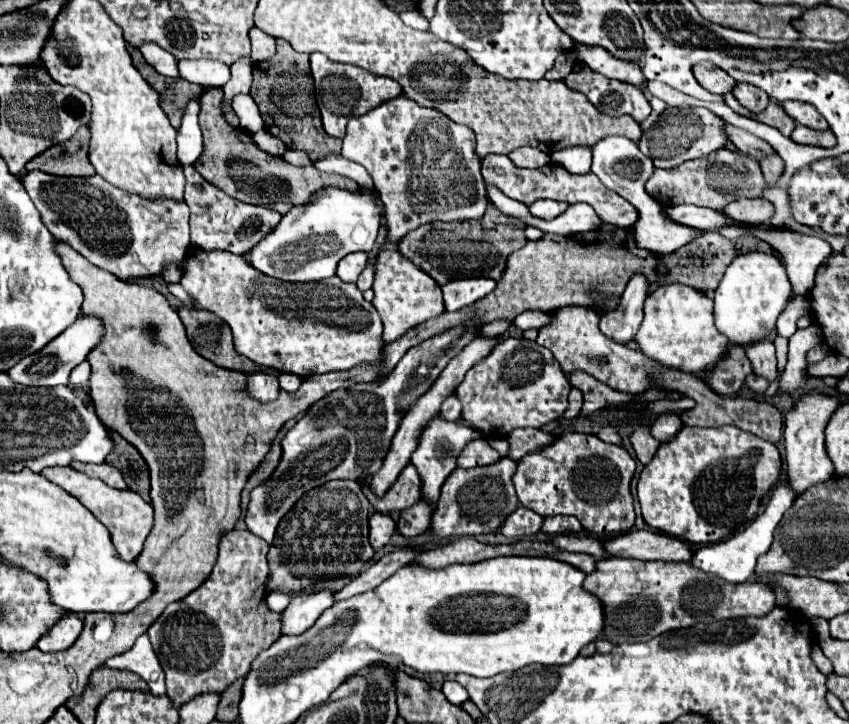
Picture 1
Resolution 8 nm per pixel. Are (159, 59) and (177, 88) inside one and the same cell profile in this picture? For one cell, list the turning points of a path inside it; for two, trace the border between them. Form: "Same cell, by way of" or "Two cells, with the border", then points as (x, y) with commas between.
Two cells, with the border (139, 49), (141, 51), (141, 54), (144, 56), (144, 59), (149, 63), (149, 66), (153, 66), (153, 68), (159, 74), (171, 78), (180, 77)

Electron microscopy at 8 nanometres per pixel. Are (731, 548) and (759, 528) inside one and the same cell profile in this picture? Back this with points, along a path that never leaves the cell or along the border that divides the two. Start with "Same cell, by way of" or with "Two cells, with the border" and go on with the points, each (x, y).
Same cell, by way of (749, 536)

